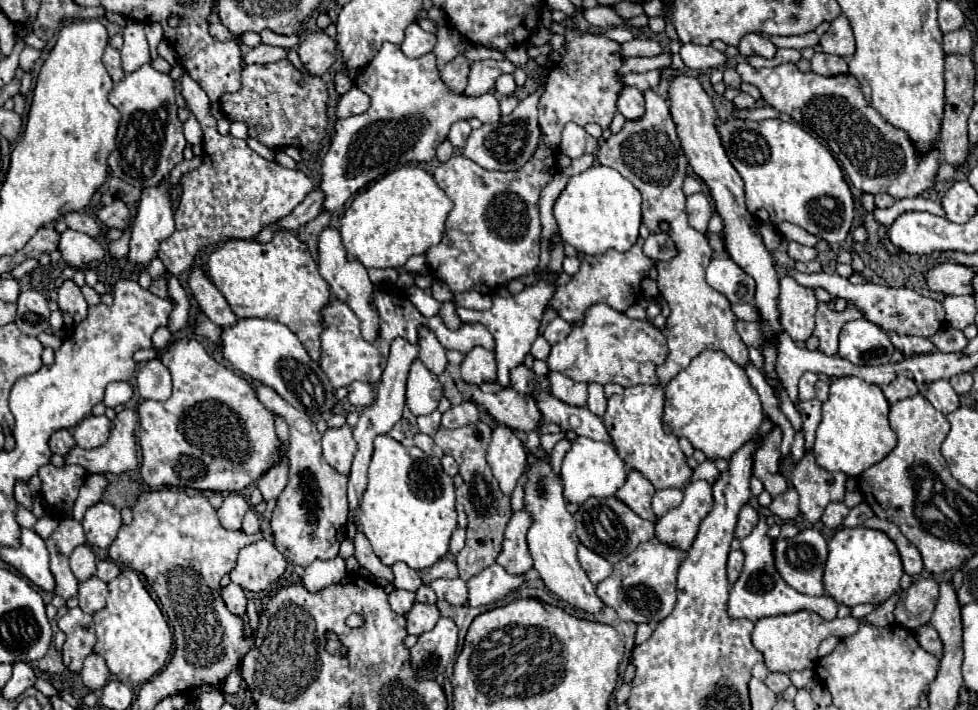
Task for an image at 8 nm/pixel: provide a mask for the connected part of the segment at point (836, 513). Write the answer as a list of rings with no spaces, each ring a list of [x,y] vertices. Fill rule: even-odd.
[[[832,502],[832,504],[826,506],[826,510],[822,514],[822,522],[824,522],[826,528],[836,530],[836,528],[842,526],[842,520],[848,516],[848,512],[850,510],[842,502]]]

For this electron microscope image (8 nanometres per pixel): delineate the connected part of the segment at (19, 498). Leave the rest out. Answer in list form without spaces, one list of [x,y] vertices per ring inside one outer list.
[[[18,480],[16,486],[14,486],[14,498],[18,504],[26,506],[26,508],[32,508],[32,494],[30,494],[30,488],[26,486],[26,482]]]

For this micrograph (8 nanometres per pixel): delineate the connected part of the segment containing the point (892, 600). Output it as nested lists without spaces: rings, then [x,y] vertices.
[[[896,592],[894,596],[890,596],[884,604],[880,604],[864,620],[868,620],[874,626],[890,626],[890,624],[894,624],[894,604],[898,602],[898,596],[900,596],[900,592]]]

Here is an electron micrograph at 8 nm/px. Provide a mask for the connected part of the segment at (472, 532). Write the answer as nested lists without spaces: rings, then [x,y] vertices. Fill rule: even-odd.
[[[484,422],[468,424],[456,430],[446,430],[440,428],[434,436],[434,442],[444,450],[444,454],[450,454],[458,466],[460,466],[460,476],[464,478],[464,484],[456,488],[456,500],[464,504],[466,516],[468,516],[468,536],[466,536],[466,546],[458,552],[456,556],[456,566],[460,570],[462,580],[470,580],[484,568],[496,562],[496,558],[502,552],[502,540],[504,540],[504,530],[506,524],[512,518],[512,506],[510,506],[510,496],[506,496],[500,488],[498,482],[486,462],[486,450],[490,444],[492,428]]]

